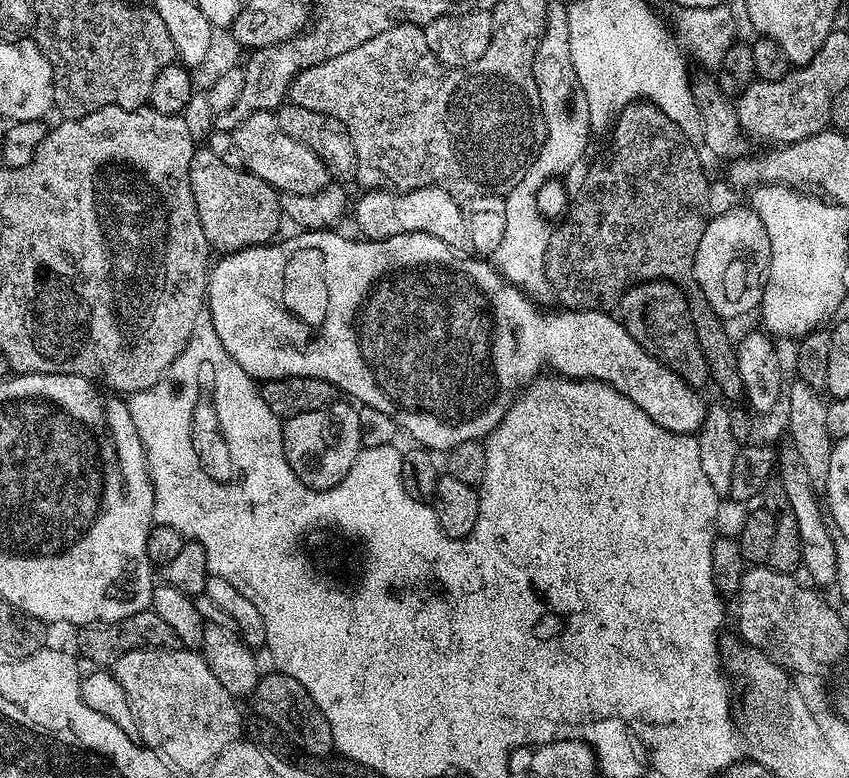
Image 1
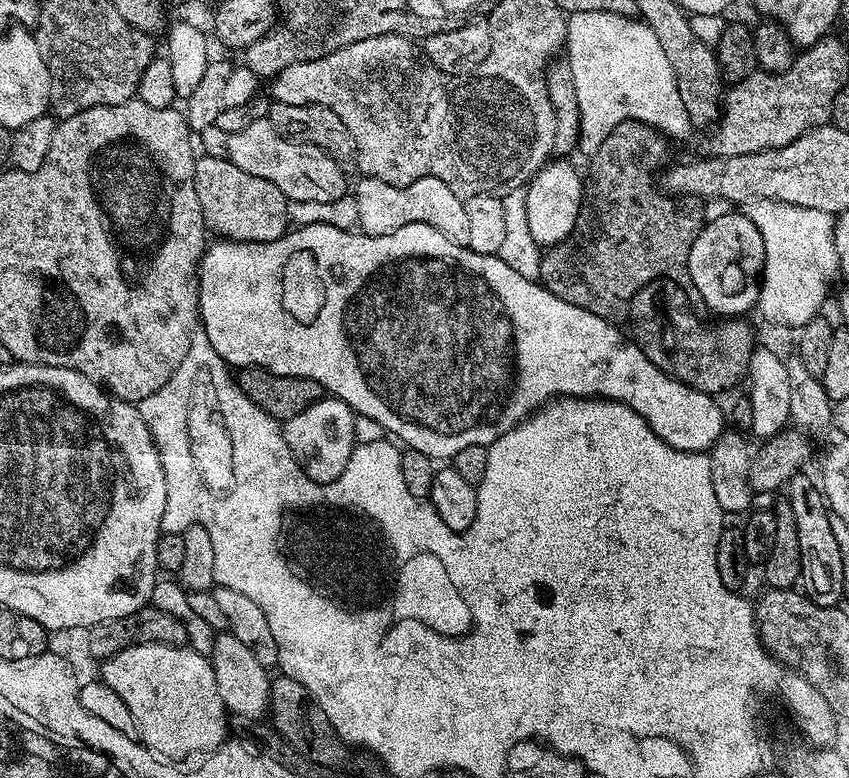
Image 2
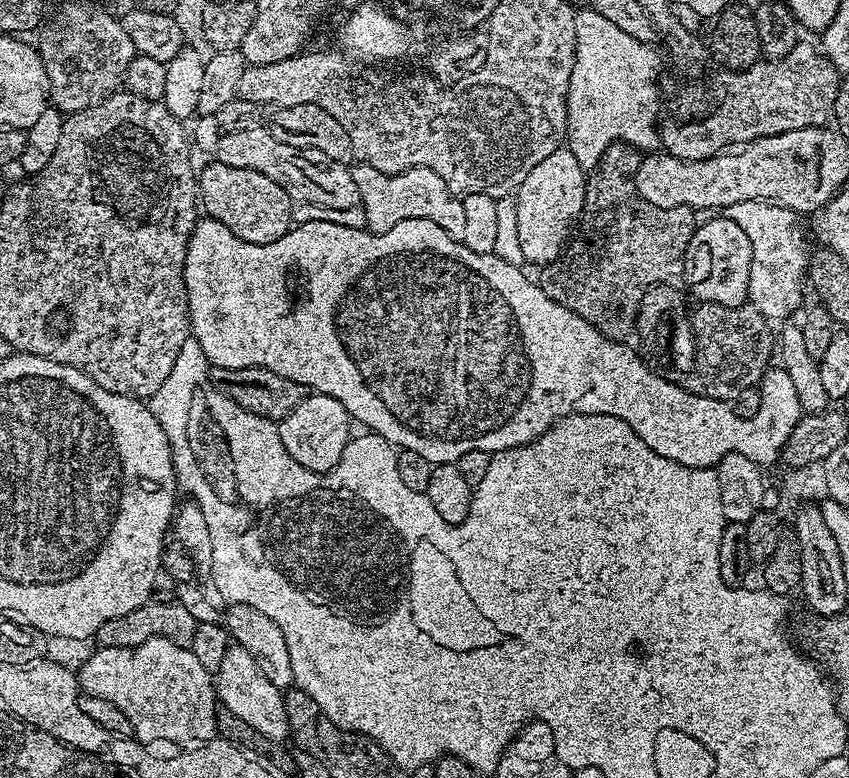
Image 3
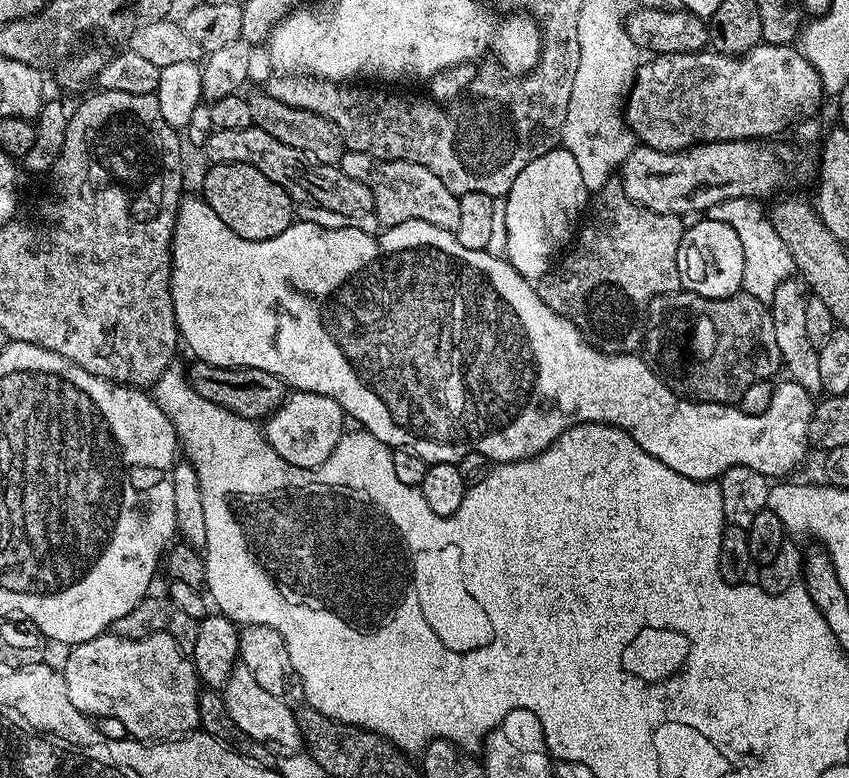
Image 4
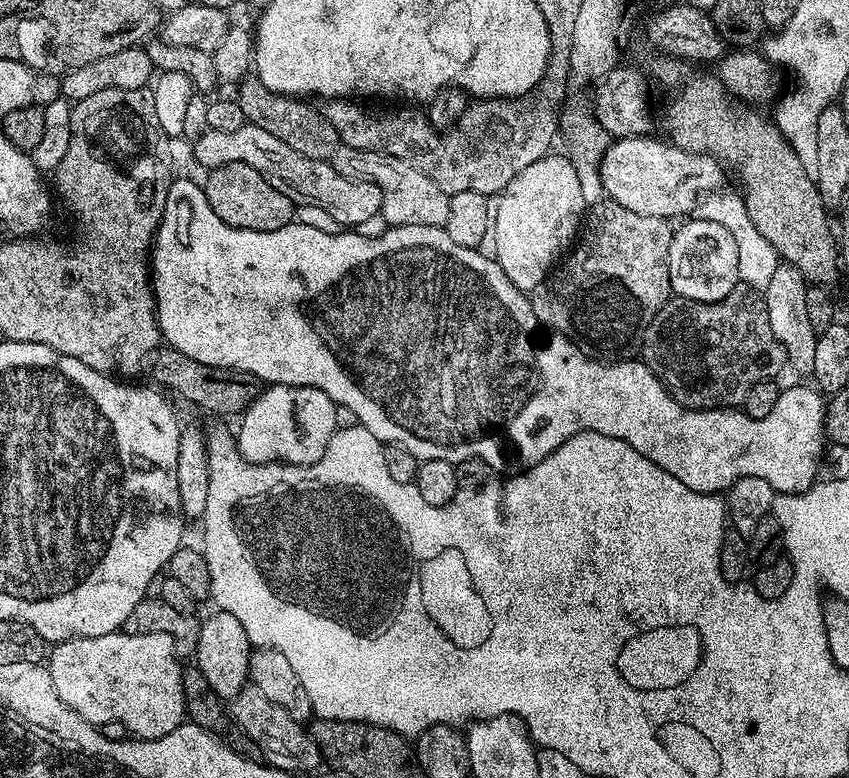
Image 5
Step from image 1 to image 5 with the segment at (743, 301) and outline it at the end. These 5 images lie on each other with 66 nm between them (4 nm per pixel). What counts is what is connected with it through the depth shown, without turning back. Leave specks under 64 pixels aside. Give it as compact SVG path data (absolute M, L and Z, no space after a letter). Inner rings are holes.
M688 219L672 234L668 251L670 286L679 299L718 302L738 286L738 246L734 246L734 238L730 238L726 226L709 220Z

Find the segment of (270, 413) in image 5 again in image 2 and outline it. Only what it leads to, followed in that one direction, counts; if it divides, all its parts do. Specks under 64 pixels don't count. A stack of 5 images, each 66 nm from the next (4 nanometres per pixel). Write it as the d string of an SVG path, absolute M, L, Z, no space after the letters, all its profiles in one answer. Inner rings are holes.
M325 398L314 402L302 414L294 414L284 425L284 441L293 456L300 461L304 473L314 482L325 484L334 482L346 470L346 462L350 462L352 451L357 442L354 434L354 420L356 413L344 400Z

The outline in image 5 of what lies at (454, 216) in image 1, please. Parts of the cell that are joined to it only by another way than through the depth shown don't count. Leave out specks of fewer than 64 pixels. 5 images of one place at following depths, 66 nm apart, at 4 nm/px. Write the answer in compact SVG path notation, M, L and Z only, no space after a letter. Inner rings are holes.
M341 144L334 150L330 162L334 170L338 170L338 174L351 180L369 180L378 186L378 190L382 190L382 215L389 226L396 220L404 220L414 226L443 228L450 214L449 193L443 192L432 179L422 174L422 170L418 170L407 160L399 160L384 152L358 150L354 146Z

